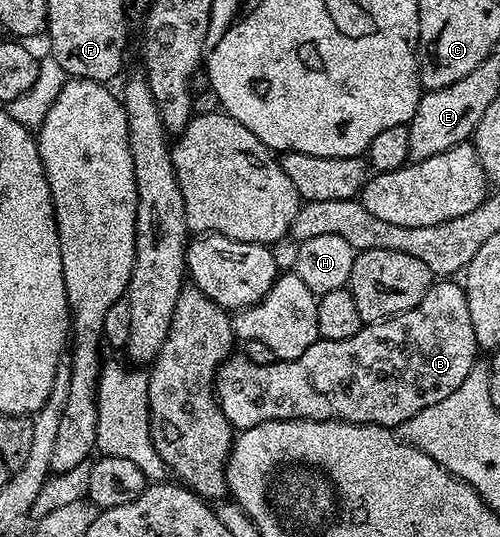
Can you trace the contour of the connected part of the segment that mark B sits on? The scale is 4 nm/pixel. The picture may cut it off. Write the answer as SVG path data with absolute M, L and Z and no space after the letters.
M442 278L431 284L428 294L412 310L408 310L399 316L393 316L390 320L382 320L378 324L368 324L362 327L352 338L343 340L319 339L300 358L295 360L275 359L272 364L261 364L252 362L245 354L231 354L227 360L218 368L218 376L214 380L214 390L218 397L218 405L224 410L228 422L236 430L245 430L252 426L260 426L269 420L343 420L349 424L378 424L382 428L397 429L399 424L408 422L420 410L428 410L428 406L436 406L436 402L444 402L464 378L468 378L468 370L472 370L474 361L479 359L480 349L476 342L476 330L472 330L472 314L468 314L468 298L466 289L457 279Z

